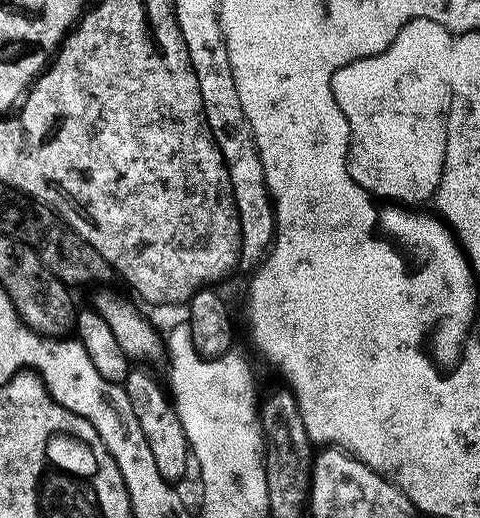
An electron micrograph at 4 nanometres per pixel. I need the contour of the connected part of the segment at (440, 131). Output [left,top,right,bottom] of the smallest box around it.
[330,19,452,205]

